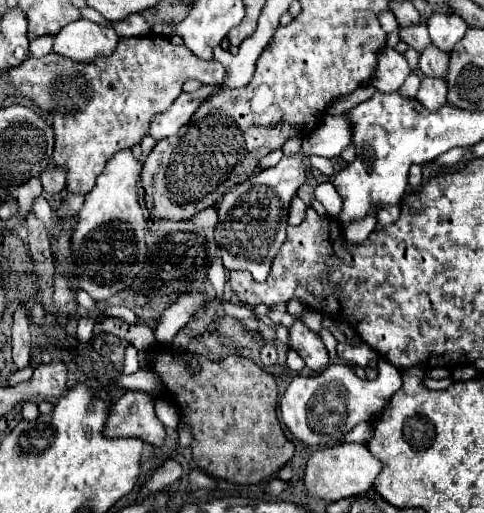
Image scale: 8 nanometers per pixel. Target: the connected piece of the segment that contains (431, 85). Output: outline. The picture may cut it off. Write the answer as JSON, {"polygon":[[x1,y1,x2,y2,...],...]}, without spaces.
{"polygon":[[423,78,417,100,431,112,447,104,447,82,443,78]]}

